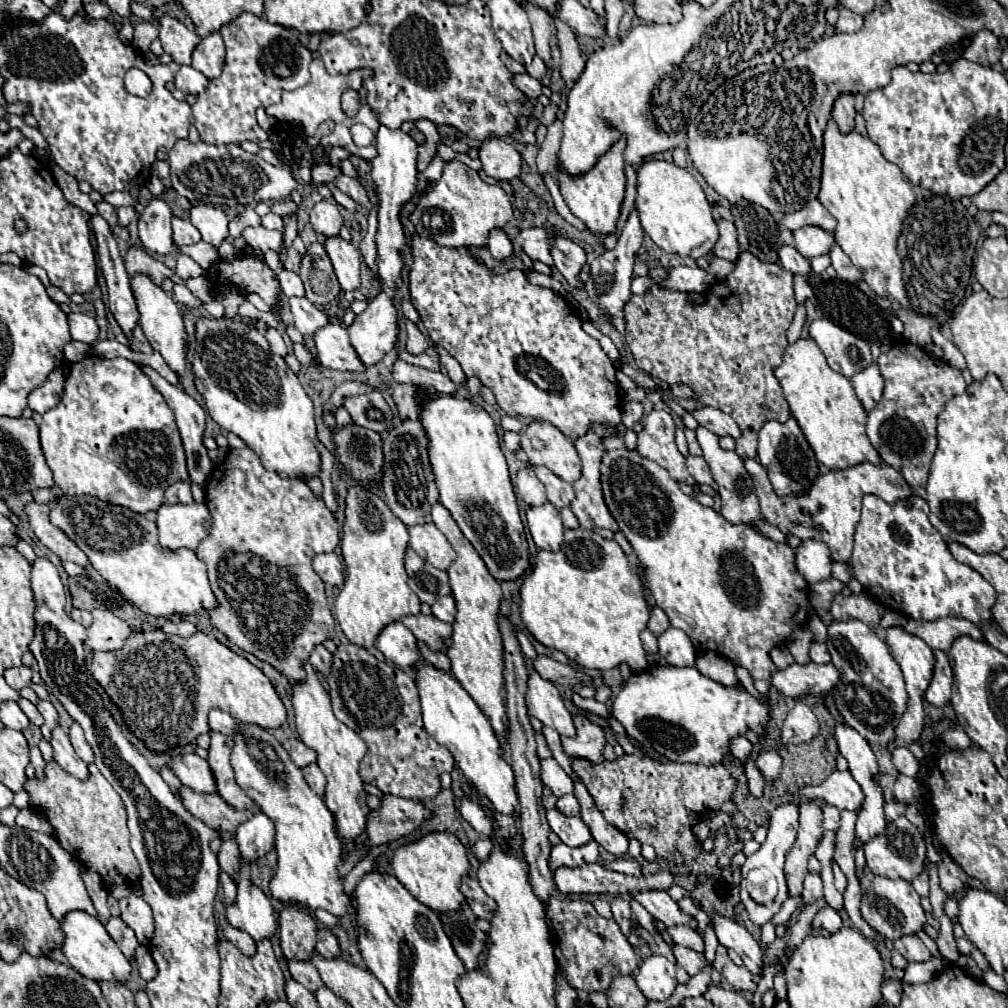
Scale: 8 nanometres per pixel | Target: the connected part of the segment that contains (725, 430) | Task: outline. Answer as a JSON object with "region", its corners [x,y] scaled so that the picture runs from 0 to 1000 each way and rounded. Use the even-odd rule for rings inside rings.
{"region":[[[694,403],[694,405],[687,407],[687,413],[692,417],[694,423],[700,423],[704,429],[708,429],[712,433],[720,433],[720,431],[726,435],[734,433],[732,421],[716,407],[710,407],[704,403]]]}

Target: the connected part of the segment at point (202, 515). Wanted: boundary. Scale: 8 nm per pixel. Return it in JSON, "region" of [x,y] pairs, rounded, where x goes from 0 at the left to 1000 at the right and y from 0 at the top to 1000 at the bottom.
{"region":[[[202,498],[161,500],[155,510],[159,542],[167,546],[194,546],[208,528],[208,506]]]}

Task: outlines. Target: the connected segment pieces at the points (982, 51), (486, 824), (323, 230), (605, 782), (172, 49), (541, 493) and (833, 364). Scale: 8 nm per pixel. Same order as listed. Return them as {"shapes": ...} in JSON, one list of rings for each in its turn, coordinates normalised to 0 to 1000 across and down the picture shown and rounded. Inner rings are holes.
{"shapes":[[[[972,30],[962,46],[956,50],[956,58],[962,60],[962,62],[968,62],[968,63],[974,63],[974,65],[984,65],[992,60],[992,44],[990,44],[990,38],[980,32],[980,30]]],[[[464,792],[458,794],[456,808],[478,829],[486,829],[488,827],[488,813],[486,813],[486,810],[474,798],[470,798],[468,794],[464,794]]],[[[317,198],[308,208],[308,222],[321,234],[333,234],[339,226],[339,214],[329,198]]],[[[617,750],[597,758],[569,754],[567,764],[581,778],[585,790],[605,817],[617,823],[623,831],[633,831],[637,837],[649,839],[653,849],[673,857],[696,847],[696,839],[687,829],[685,819],[692,815],[698,806],[714,802],[714,798],[724,794],[728,786],[728,774],[716,758],[659,758],[647,752]]],[[[171,16],[159,18],[159,42],[165,54],[173,58],[177,63],[188,63],[188,54],[198,42],[198,36],[188,32],[181,22]]],[[[522,462],[514,468],[512,484],[514,484],[518,496],[526,502],[538,502],[542,498],[542,486],[540,486],[538,478],[534,476],[534,472],[530,470],[528,462]]],[[[808,317],[802,325],[804,335],[817,349],[821,363],[839,375],[845,375],[851,367],[865,363],[863,341],[855,335],[835,327],[823,317]]]]}

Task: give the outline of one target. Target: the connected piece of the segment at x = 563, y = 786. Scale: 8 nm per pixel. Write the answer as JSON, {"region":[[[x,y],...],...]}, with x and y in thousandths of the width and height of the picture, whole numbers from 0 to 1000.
{"region":[[[550,752],[536,754],[536,774],[542,782],[548,784],[548,788],[552,792],[569,786],[569,778],[567,778],[565,770],[552,758]]]}

